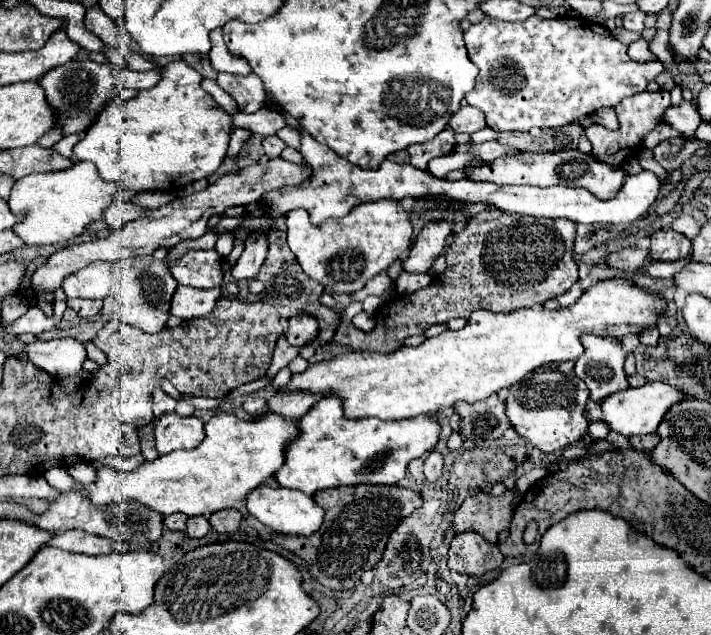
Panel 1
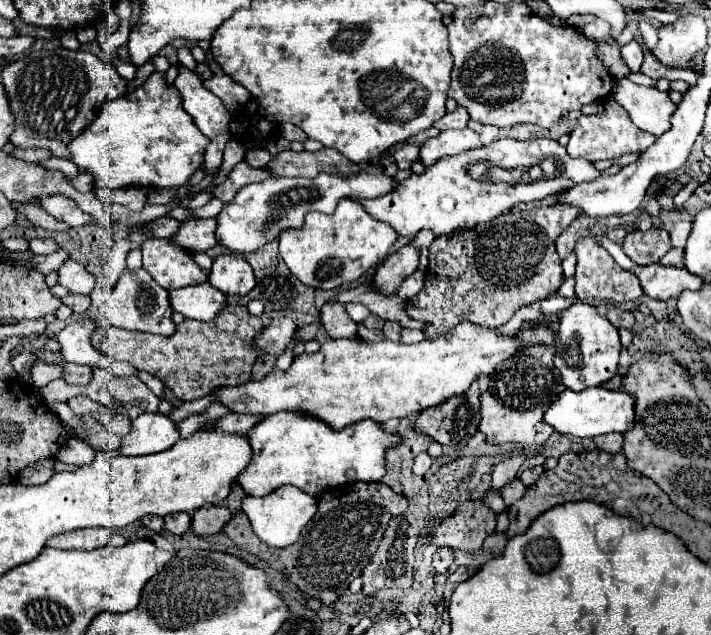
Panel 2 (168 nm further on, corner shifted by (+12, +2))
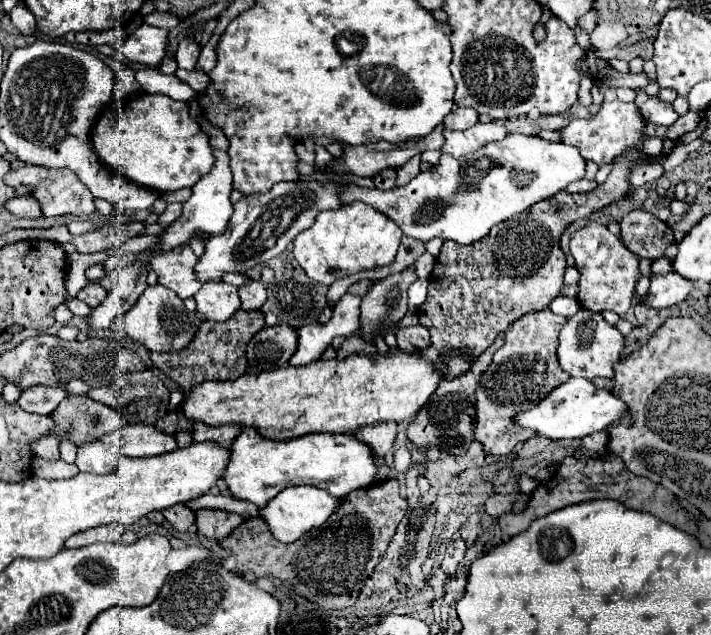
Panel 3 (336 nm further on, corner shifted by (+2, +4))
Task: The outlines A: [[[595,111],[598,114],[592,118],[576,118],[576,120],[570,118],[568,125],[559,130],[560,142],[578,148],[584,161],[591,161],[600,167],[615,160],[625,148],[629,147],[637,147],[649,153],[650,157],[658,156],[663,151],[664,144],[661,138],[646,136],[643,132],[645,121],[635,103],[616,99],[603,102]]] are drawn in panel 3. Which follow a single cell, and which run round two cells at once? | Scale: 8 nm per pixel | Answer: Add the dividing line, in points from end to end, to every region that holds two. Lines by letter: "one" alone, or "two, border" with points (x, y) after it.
A: one

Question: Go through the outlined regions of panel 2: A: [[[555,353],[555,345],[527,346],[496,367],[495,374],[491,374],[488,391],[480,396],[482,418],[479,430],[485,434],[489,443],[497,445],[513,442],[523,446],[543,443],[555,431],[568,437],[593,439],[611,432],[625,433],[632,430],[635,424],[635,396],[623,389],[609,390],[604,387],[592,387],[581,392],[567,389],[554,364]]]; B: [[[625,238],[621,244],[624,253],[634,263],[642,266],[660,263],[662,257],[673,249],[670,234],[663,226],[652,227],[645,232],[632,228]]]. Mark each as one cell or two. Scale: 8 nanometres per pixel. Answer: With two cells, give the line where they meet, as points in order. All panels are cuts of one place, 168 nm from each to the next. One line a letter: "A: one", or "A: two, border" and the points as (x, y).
A: two, border (566, 389), (543, 414), (543, 418), (555, 430)
B: one

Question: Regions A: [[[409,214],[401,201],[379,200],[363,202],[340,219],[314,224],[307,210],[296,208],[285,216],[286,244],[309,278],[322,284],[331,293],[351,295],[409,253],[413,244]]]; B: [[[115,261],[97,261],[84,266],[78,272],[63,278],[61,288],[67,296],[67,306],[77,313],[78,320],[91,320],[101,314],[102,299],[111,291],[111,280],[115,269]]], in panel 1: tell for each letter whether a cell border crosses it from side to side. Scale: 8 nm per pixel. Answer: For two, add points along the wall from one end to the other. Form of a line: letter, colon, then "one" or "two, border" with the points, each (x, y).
A: one
B: two, border (68, 299), (78, 297), (101, 299)

